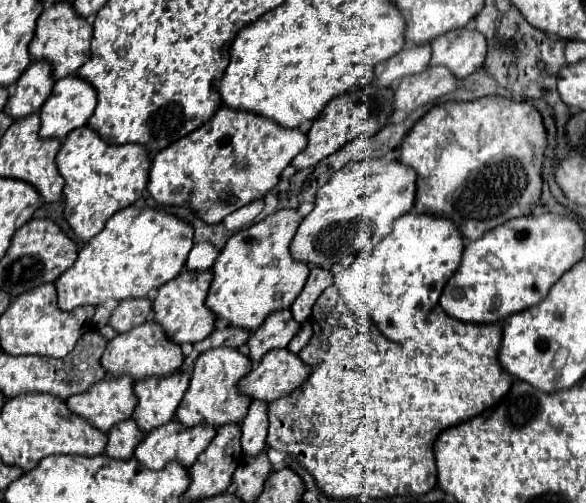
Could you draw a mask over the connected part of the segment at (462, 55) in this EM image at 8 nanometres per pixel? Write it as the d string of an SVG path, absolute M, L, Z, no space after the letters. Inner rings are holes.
M460 28L442 34L432 42L430 66L442 64L450 68L458 78L482 68L486 58L486 38L474 28Z

